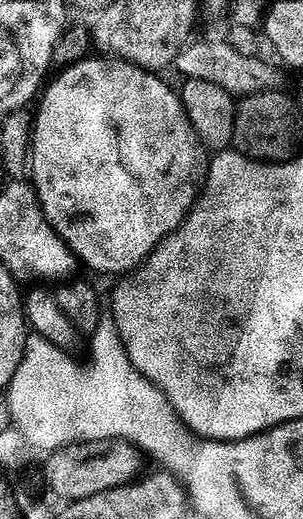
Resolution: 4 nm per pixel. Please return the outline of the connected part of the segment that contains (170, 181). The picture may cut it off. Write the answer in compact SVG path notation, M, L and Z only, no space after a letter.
M88 55L83 60L60 68L55 78L52 76L46 82L41 96L38 98L39 110L34 110L31 122L31 151L29 154L29 184L35 191L35 198L45 219L51 224L53 231L62 239L68 249L75 254L80 262L83 261L95 273L119 273L126 275L139 268L147 256L175 232L191 212L196 197L199 196L203 182L207 179L208 154L202 143L197 139L193 127L179 101L179 94L170 89L162 81L160 74L137 67L132 61L121 61L110 55Z

